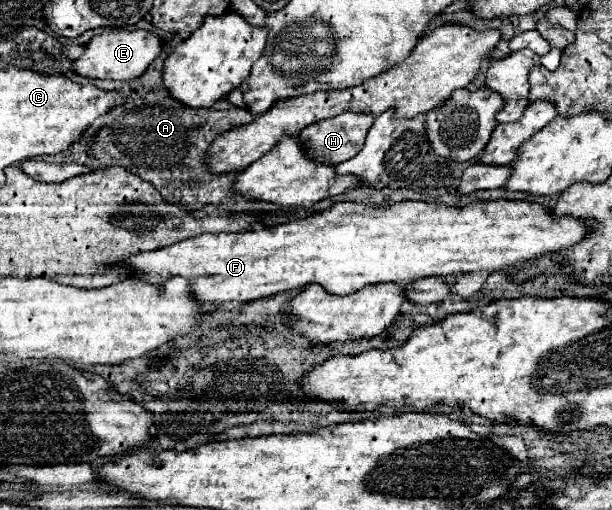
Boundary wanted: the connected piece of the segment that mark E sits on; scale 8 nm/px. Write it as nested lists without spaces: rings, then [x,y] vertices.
[[[106,28],[102,34],[94,36],[84,54],[72,62],[72,70],[78,76],[86,78],[110,78],[110,80],[132,80],[146,72],[146,68],[156,60],[162,50],[162,42],[158,36],[146,30],[120,30]]]

